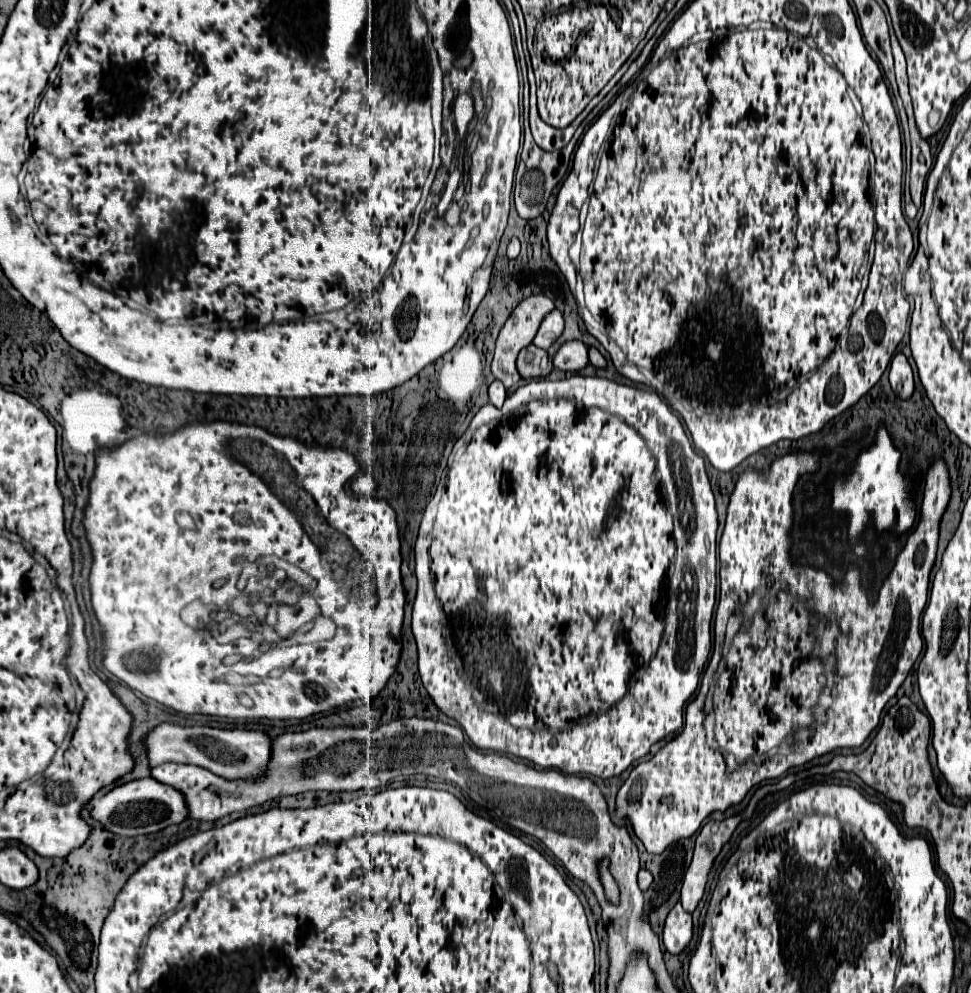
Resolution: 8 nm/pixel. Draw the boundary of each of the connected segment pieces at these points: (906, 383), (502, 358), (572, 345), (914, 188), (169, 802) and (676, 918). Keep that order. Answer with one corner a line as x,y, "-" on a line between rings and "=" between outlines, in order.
897,353
891,361
891,369
889,369
889,381
893,391
901,397
907,399
913,393
913,369
907,361
907,357
903,353
=
531,295
527,299
523,299
515,309
513,313
509,315
509,319
505,321
505,325
501,327
499,331
499,337
495,341
495,355
493,355
493,361
491,361
491,373
495,375
495,379
499,379
507,389
517,385
521,381
519,373
517,373
517,367
515,367
515,359
517,359
517,353
531,345
535,333
537,333
537,325
541,325
545,313
549,313
553,309
553,301
545,295
=
565,341
553,357
553,365
557,369
571,371
571,373
583,369
587,363
589,363
587,345
583,341
=
913,129
913,139
911,139
911,147
913,147
913,151
911,151
911,197
913,197
913,203
917,207
921,207
927,173
933,167
933,157
931,157
927,141
915,137
915,133
917,131
=
143,777
143,779
135,779
135,781
127,781
123,785
117,785
115,789
111,789
109,793
105,793
101,799
97,799
93,803
93,809
89,815
105,831
121,835
121,837
157,833
157,831
165,829
167,825
181,823
187,817
183,797
177,795
173,787
163,785
163,783
155,781
153,777
=
677,903
673,911
669,911
665,925
663,925
663,945
669,953
677,955
685,949
685,945
693,937
693,921
691,913
683,911
683,907

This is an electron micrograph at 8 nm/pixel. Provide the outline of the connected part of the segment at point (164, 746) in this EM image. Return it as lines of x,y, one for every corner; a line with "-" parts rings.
161,723
153,727
143,739
149,767
157,767
173,761
173,763
185,763
185,765
199,765
203,769
209,769
229,779
259,775
269,761
269,745
271,745
271,739
261,731
181,727
175,723

